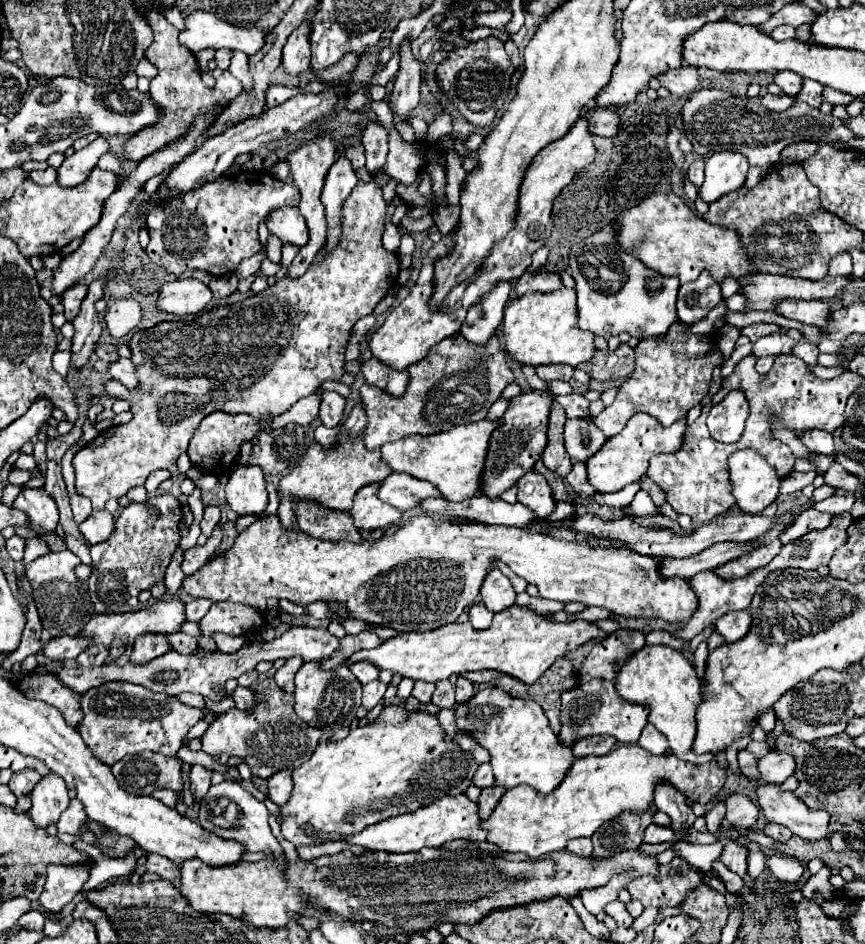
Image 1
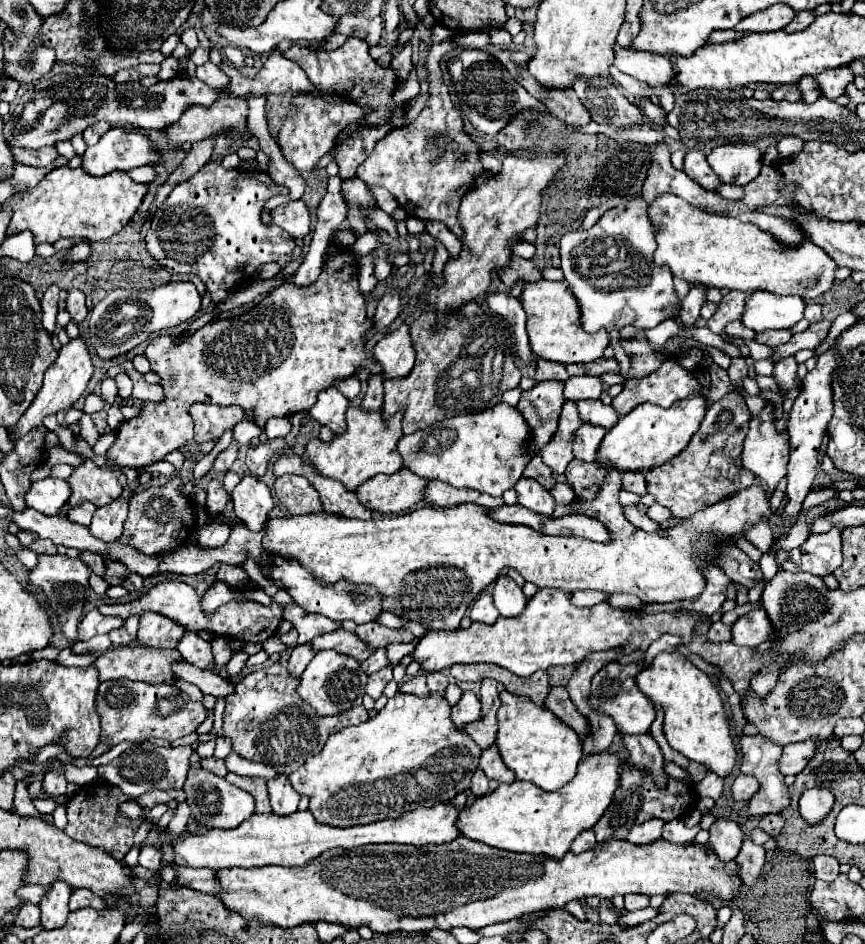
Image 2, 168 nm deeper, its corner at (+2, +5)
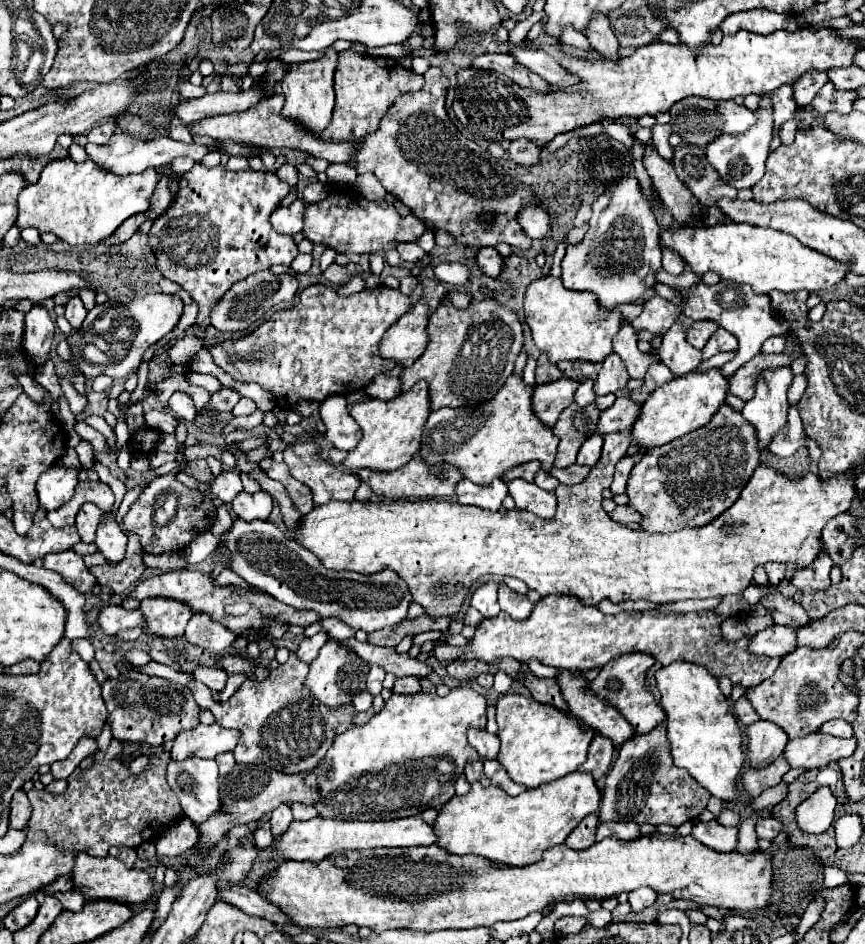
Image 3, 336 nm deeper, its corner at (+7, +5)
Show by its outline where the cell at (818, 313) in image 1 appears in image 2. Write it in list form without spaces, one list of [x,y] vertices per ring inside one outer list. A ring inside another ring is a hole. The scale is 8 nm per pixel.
[[[754,292],[746,302],[742,322],[756,332],[768,328],[792,328],[802,320],[806,308],[806,302],[800,296],[780,296],[770,292]]]

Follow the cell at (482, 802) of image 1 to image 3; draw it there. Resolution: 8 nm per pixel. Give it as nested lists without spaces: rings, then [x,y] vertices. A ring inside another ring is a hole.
[[[475,760],[475,762],[467,762],[465,764],[465,776],[467,780],[473,782],[481,782],[481,784],[489,784],[489,778],[483,774],[483,760]]]

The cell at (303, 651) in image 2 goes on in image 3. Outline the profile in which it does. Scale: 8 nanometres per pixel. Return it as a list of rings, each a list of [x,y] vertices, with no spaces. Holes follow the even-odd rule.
[[[317,632],[315,636],[311,636],[311,638],[303,638],[301,640],[301,644],[299,644],[299,650],[297,650],[297,656],[303,660],[303,662],[307,662],[307,664],[311,664],[315,658],[317,658],[317,654],[319,654],[319,650],[321,650],[321,646],[325,644],[329,640],[329,636],[327,636],[327,632]]]

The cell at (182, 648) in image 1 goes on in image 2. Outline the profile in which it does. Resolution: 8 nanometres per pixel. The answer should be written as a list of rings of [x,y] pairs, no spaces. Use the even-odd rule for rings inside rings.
[[[186,632],[178,644],[178,652],[184,654],[184,658],[198,666],[198,668],[214,668],[214,658],[212,658],[212,648],[210,642],[204,642],[196,632]]]

